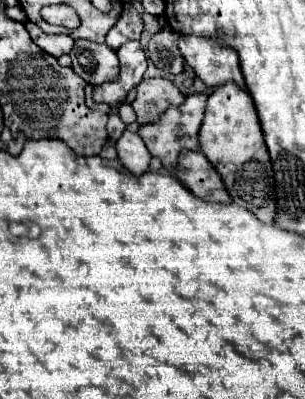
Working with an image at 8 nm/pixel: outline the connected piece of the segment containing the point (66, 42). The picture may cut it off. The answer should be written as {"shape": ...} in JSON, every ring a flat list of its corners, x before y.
{"shape":[[27,21,25,27,27,27,31,39,35,41,35,45,39,45,45,53,49,53,53,57,67,55,73,49,73,39,69,35,47,35,31,21]]}

